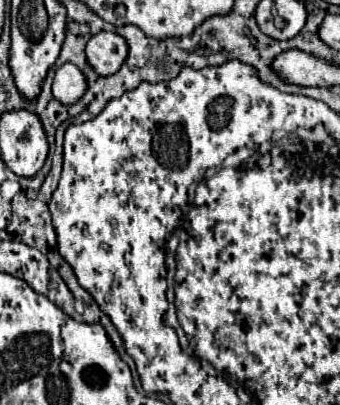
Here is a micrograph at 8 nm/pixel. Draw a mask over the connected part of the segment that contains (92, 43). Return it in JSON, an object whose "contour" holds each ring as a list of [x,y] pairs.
{"contour":[[[102,31],[94,35],[86,45],[86,59],[92,65],[92,69],[102,77],[114,75],[126,61],[126,55],[128,55],[128,45],[116,33]]]}

